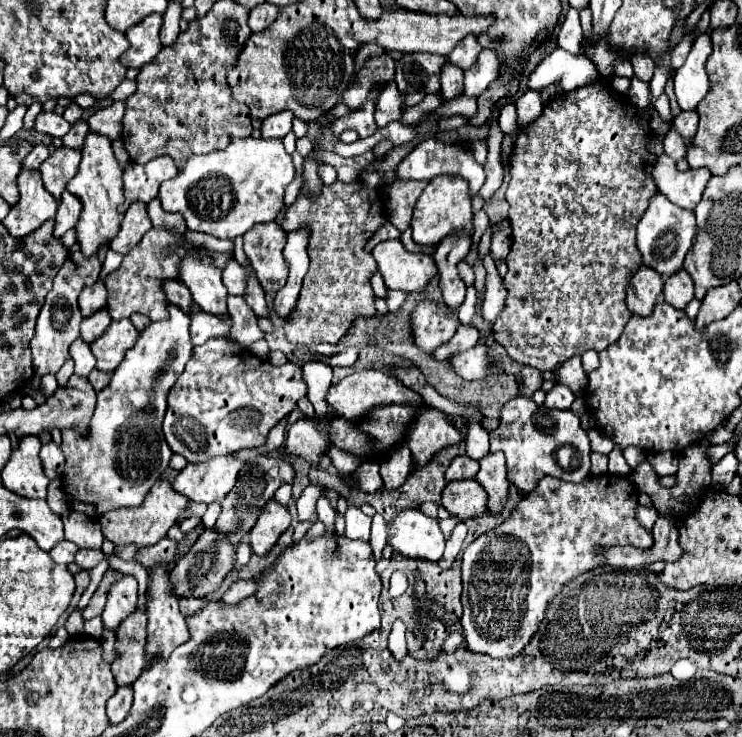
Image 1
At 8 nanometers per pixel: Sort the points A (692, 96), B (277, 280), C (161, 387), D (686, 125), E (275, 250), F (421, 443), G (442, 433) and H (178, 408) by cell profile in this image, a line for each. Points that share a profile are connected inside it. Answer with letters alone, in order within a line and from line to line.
A
B E
C
D
F G
H

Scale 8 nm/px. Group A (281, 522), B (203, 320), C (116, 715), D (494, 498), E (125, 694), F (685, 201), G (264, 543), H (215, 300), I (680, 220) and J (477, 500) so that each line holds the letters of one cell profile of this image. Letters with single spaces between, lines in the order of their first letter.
A G
B
C E
D
F
H
I
J

